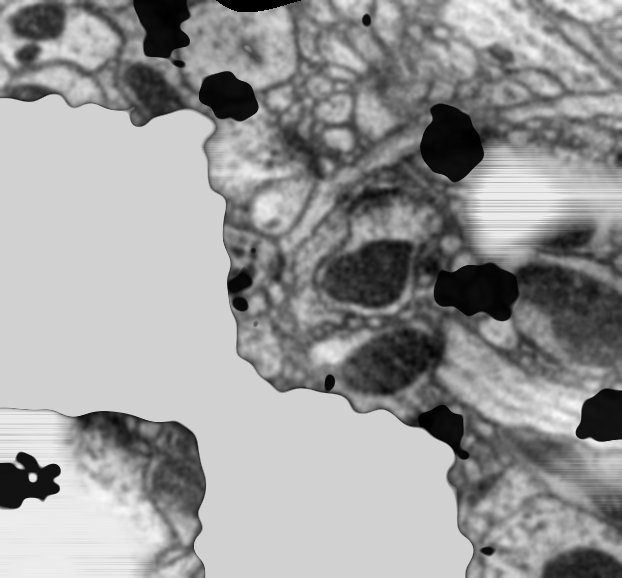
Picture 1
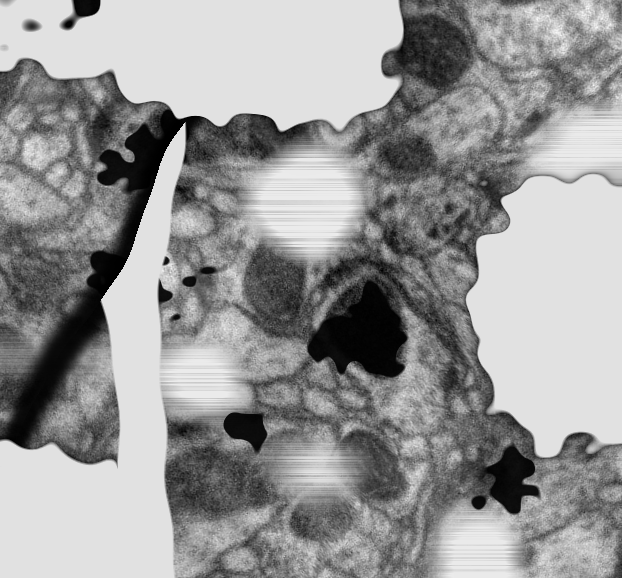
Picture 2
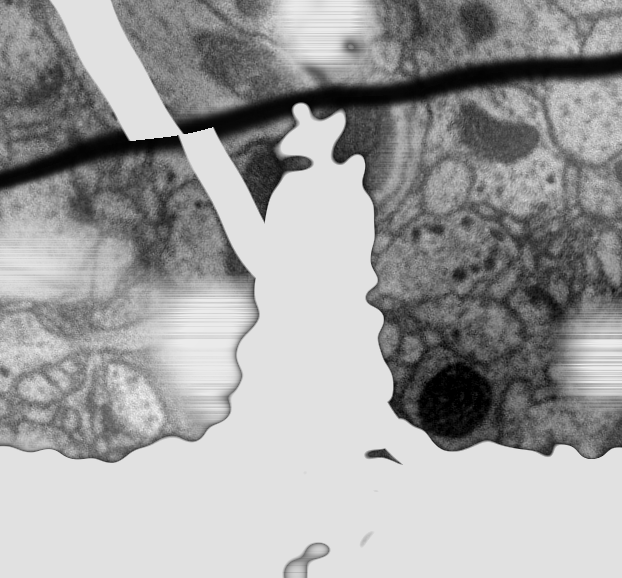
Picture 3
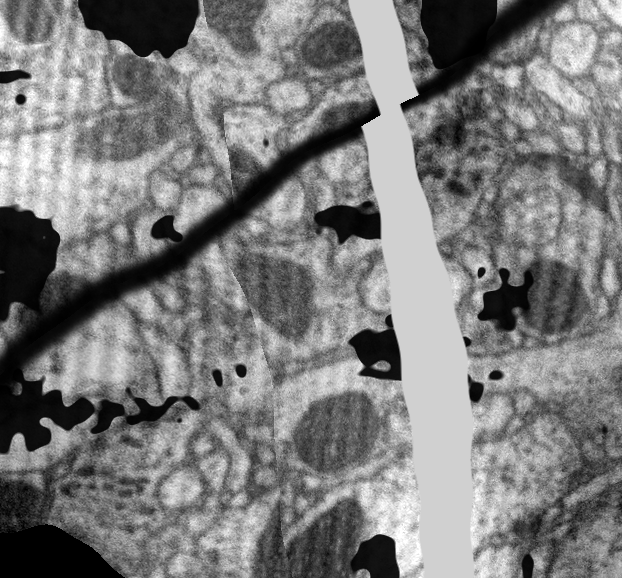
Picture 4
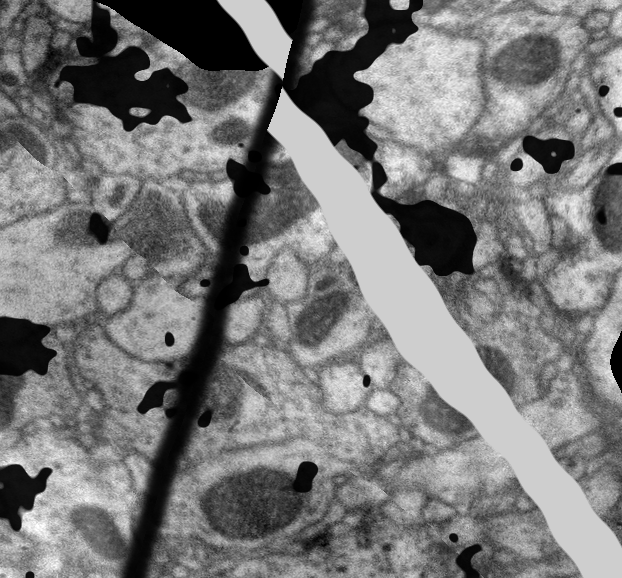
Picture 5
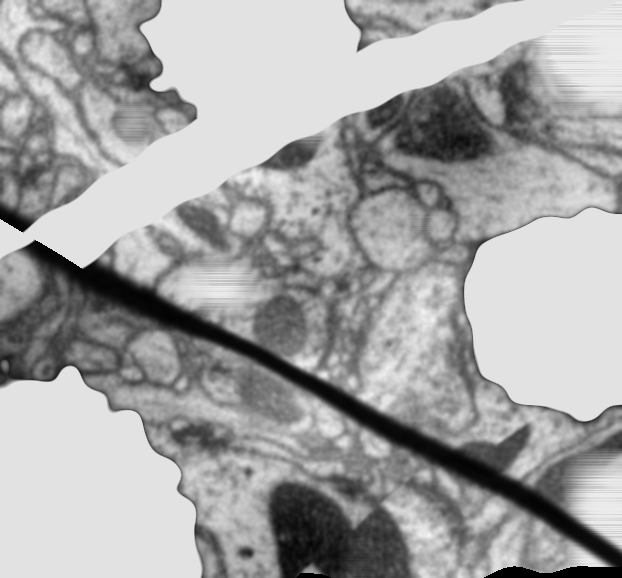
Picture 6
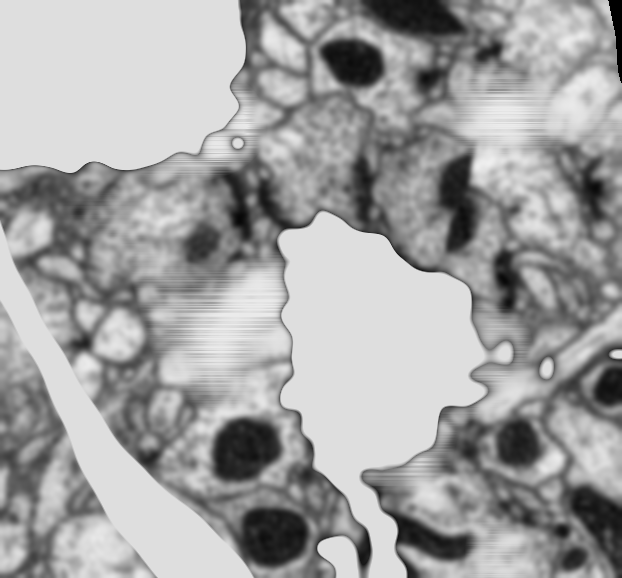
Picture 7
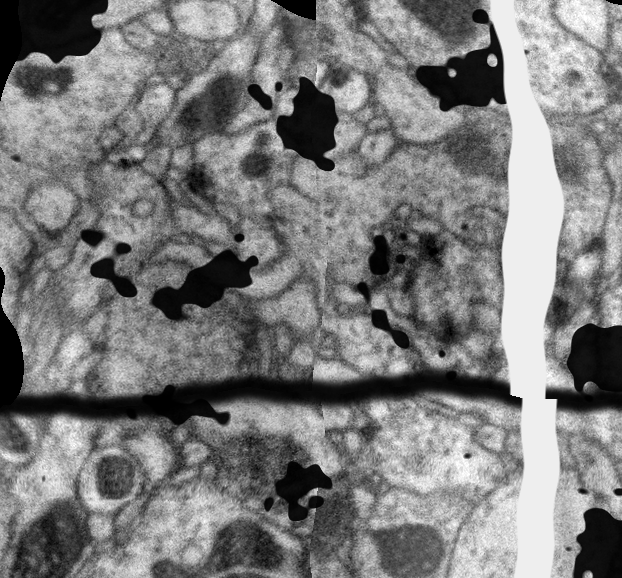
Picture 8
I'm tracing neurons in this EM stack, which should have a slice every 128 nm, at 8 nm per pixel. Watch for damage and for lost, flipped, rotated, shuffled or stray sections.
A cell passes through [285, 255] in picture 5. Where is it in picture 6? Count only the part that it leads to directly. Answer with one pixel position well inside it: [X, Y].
[247, 217]

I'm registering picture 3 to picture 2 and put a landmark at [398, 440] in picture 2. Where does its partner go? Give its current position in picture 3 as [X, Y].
[369, 67]

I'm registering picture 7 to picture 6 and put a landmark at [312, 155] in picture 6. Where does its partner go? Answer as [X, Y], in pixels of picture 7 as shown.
[272, 413]

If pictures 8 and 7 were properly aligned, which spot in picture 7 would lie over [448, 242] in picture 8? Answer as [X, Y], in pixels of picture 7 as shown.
[186, 187]

